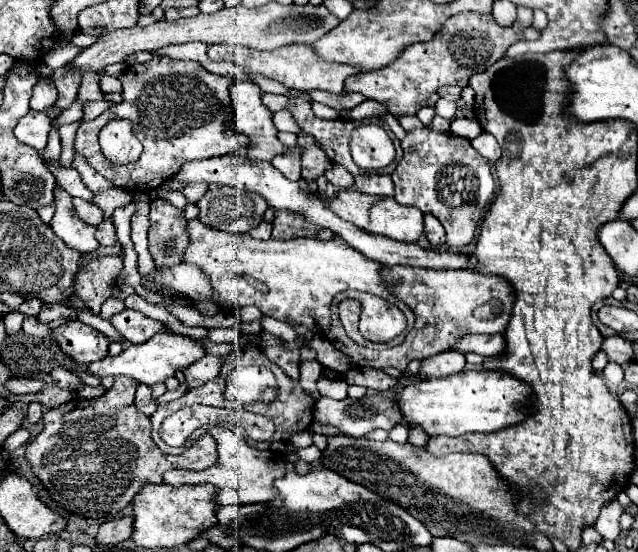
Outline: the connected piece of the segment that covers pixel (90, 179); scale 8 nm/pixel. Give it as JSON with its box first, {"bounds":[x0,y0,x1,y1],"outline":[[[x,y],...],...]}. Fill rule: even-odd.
{"bounds":[72,153,113,192],"outline":[[[74,153],[72,166],[81,175],[82,181],[92,192],[107,190],[113,187],[113,184],[97,173],[78,153]]]}

